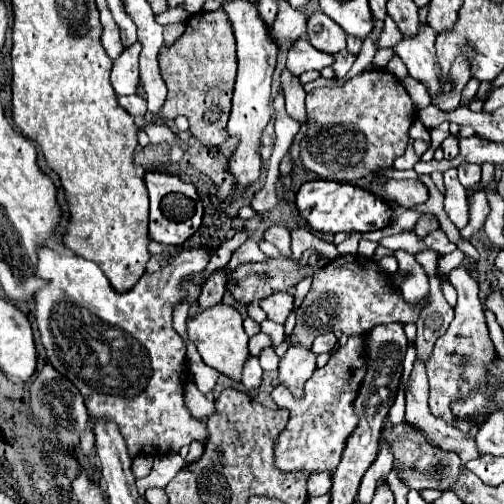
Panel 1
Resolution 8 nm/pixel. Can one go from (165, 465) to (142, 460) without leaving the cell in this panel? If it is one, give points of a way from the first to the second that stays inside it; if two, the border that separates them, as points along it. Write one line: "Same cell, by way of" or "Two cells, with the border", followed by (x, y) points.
Two cells, with the border (136, 478), (145, 478), (147, 477), (147, 475), (149, 475), (152, 466), (154, 465), (154, 456)

